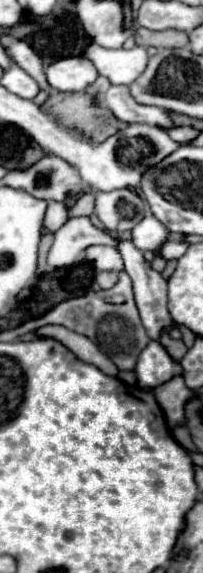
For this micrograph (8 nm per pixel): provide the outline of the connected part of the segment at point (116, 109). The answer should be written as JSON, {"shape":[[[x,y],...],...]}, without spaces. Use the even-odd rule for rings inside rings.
{"shape":[[[111,86],[103,96],[103,104],[109,110],[113,110],[113,114],[123,122],[151,124],[151,126],[163,126],[163,128],[173,126],[173,122],[169,120],[163,108],[157,108],[157,106],[145,108],[143,104],[135,102],[127,86]]]}

